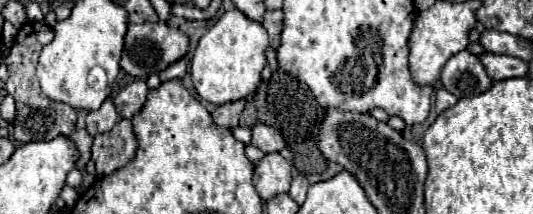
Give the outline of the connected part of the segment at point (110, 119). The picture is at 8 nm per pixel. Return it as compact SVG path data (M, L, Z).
M106 98L104 104L98 110L88 112L88 116L86 116L86 130L92 136L96 136L96 134L112 130L112 126L116 122L120 122L120 114L116 112L116 108L112 104L112 98Z

